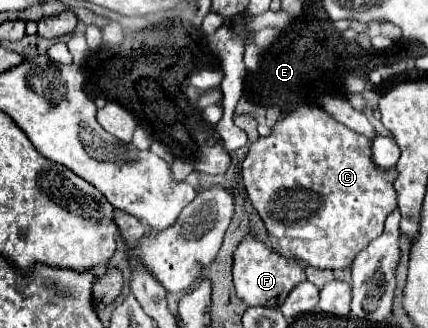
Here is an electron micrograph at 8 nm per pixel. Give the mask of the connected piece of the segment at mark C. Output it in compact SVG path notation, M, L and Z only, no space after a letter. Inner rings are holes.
M299 106L281 118L269 136L257 138L241 164L241 178L253 208L265 222L267 232L277 240L281 254L301 260L313 268L343 270L355 256L383 232L385 218L397 206L393 180L397 170L379 170L371 160L371 142L335 122L320 106Z

